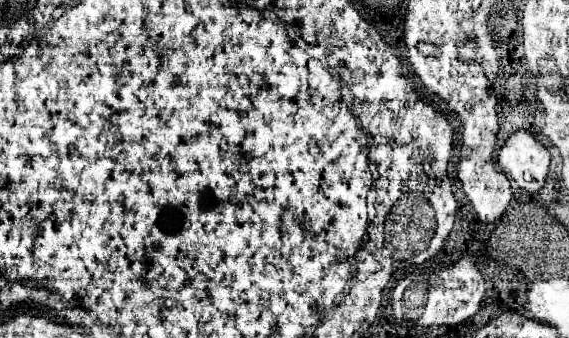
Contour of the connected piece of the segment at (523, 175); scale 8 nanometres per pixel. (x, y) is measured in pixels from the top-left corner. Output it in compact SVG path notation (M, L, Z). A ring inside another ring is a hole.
M518 130L510 134L498 154L498 164L504 174L508 174L526 192L538 192L544 186L550 152L536 140L528 130Z

